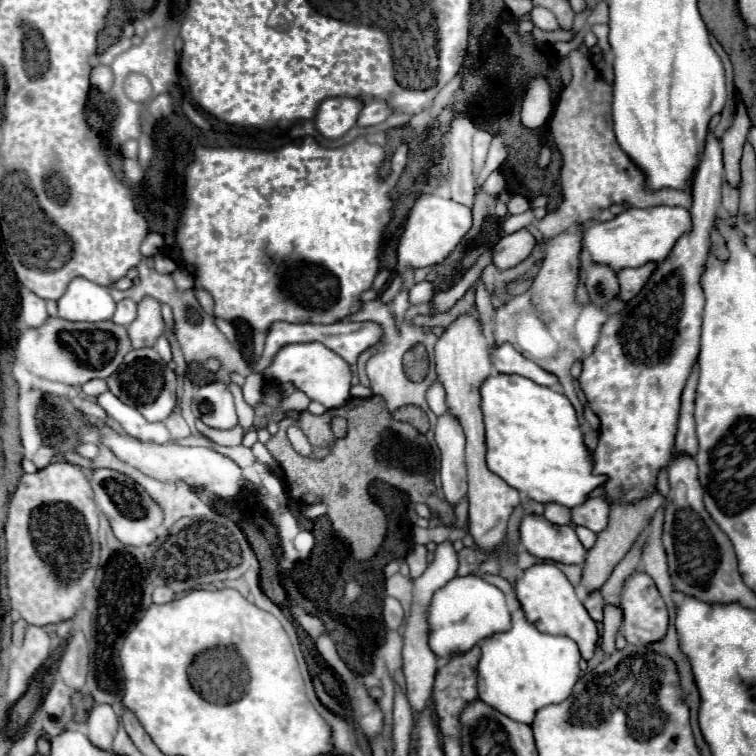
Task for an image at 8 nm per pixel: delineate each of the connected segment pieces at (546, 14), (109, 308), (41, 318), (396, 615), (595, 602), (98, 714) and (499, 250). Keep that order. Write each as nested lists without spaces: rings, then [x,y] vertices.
[[[533,6],[533,10],[531,10],[529,16],[531,16],[531,20],[535,22],[535,26],[541,28],[541,30],[557,30],[557,28],[559,28],[555,16],[553,16],[551,10],[547,10],[547,8]]]
[[[75,278],[65,294],[57,300],[59,318],[65,320],[83,320],[83,322],[99,322],[111,320],[115,312],[115,302],[111,298],[109,288],[93,284],[85,278]]]
[[[21,288],[21,312],[19,318],[27,326],[41,326],[47,320],[47,310],[45,310],[45,300],[39,298],[37,294],[29,292],[27,288]]]
[[[385,598],[383,602],[383,618],[385,618],[385,626],[389,630],[397,630],[403,622],[403,608],[401,608],[401,602],[397,598]]]
[[[597,590],[597,592],[589,592],[587,598],[583,600],[583,606],[587,608],[589,616],[591,616],[595,622],[601,622],[601,620],[603,620],[603,606],[605,606],[605,602],[603,602],[603,596],[601,596],[599,590]]]
[[[109,704],[93,706],[87,716],[85,726],[87,726],[85,734],[89,736],[89,740],[95,746],[99,746],[103,750],[111,750],[113,738],[117,734],[117,716]]]
[[[523,228],[515,234],[509,234],[509,236],[503,236],[497,246],[495,246],[495,254],[493,254],[493,264],[499,266],[501,270],[507,270],[507,268],[513,268],[517,266],[519,262],[523,262],[535,248],[537,240],[535,236]]]

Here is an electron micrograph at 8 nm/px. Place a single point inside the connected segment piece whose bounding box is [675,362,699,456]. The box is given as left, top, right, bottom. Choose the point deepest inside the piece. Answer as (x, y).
(686, 440)

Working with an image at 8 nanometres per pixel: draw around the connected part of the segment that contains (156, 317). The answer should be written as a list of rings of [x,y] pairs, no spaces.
[[[153,298],[139,302],[137,318],[127,326],[129,340],[133,348],[151,348],[157,338],[165,332],[165,322],[161,316],[161,304]]]

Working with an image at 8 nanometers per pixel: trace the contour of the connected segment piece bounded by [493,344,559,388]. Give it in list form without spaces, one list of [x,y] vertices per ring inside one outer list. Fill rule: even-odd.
[[[511,344],[493,348],[493,364],[501,374],[519,374],[541,386],[549,386],[549,388],[559,386],[559,380],[555,374],[543,370],[541,366],[537,366],[535,362],[531,362],[529,358],[519,354]]]

